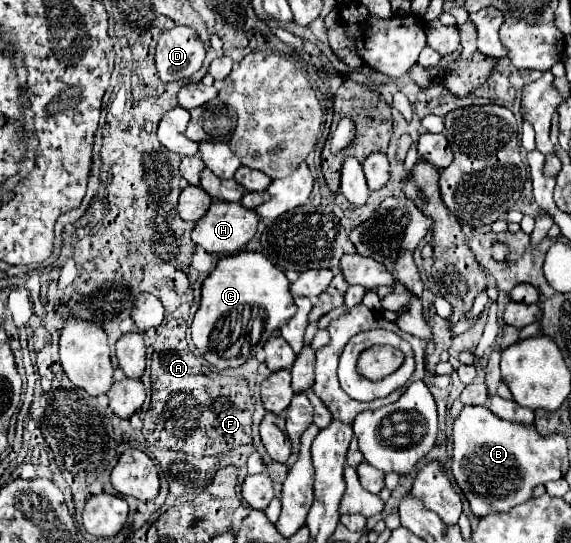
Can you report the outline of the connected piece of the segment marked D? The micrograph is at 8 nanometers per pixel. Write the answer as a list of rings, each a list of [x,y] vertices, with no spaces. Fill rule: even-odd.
[[[175,26],[161,34],[155,62],[163,82],[175,82],[193,76],[205,58],[203,42],[189,26]]]

